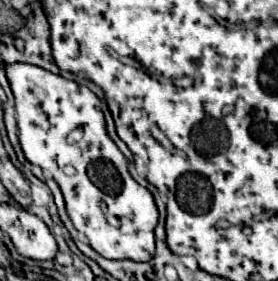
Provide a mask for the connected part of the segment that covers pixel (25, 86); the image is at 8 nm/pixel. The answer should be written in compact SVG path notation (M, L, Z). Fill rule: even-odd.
M8 65L6 75L16 99L16 123L22 151L32 165L40 165L58 183L74 227L84 233L90 241L90 247L106 259L150 261L155 254L154 229L159 219L158 209L150 191L132 179L132 175L128 173L126 157L108 137L100 111L100 99L90 89L76 89L74 81L68 81L36 65ZM74 129L80 129L82 133L84 129L88 129L88 133L84 133L84 137L76 145L68 145L66 137Z

